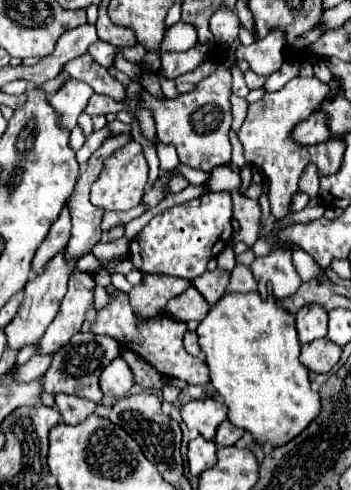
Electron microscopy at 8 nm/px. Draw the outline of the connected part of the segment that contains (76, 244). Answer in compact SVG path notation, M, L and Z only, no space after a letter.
M116 134L114 138L106 140L106 142L90 156L88 166L80 172L80 176L78 176L78 180L76 180L76 186L74 186L74 192L72 192L70 198L66 200L66 206L68 206L68 210L70 210L70 218L72 218L72 236L70 236L68 246L66 246L66 252L64 252L66 260L74 260L74 258L82 258L82 256L90 254L92 248L94 248L94 244L100 242L100 236L102 236L100 224L102 224L104 210L98 208L98 206L94 206L94 204L90 202L90 184L96 180L96 176L98 176L98 172L100 172L100 166L102 166L102 162L106 160L106 156L110 156L110 152L118 150L118 148L120 148L122 144L126 144L128 140L130 140L130 134Z

